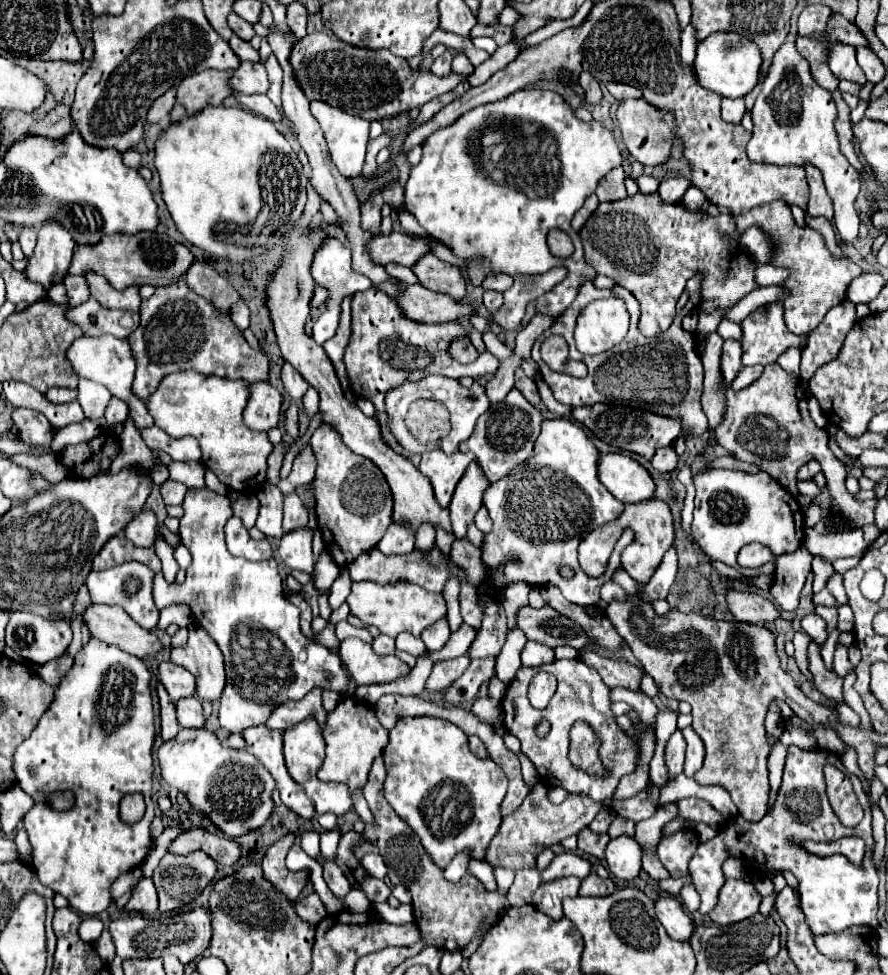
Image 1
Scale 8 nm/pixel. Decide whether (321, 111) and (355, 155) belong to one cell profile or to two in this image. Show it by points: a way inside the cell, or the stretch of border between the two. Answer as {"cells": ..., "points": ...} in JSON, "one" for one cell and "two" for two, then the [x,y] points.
{"cells":"one","points":[[347,129]]}

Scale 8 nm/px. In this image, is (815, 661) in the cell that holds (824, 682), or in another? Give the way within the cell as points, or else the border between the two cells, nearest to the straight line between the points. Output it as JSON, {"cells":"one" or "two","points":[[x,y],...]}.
{"cells":"one","points":[[820,672]]}

